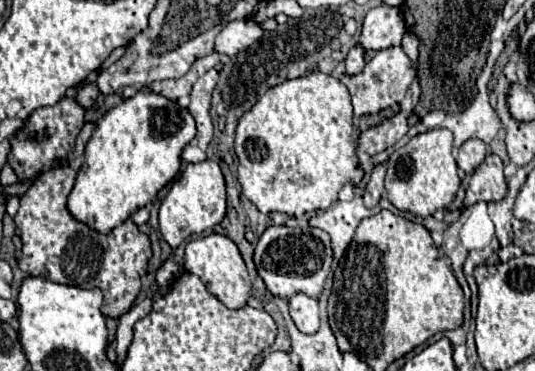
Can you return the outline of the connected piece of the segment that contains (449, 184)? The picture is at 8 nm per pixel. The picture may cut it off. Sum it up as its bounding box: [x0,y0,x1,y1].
[385,129,459,217]

